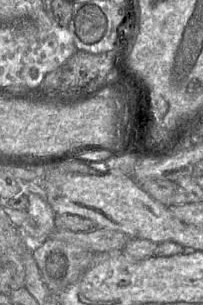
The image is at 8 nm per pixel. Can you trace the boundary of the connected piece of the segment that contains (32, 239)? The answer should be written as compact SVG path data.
M28 193L27 213L29 220L19 228L20 233L25 236L25 243L29 251L39 248L56 228L56 214L48 202L35 193Z

